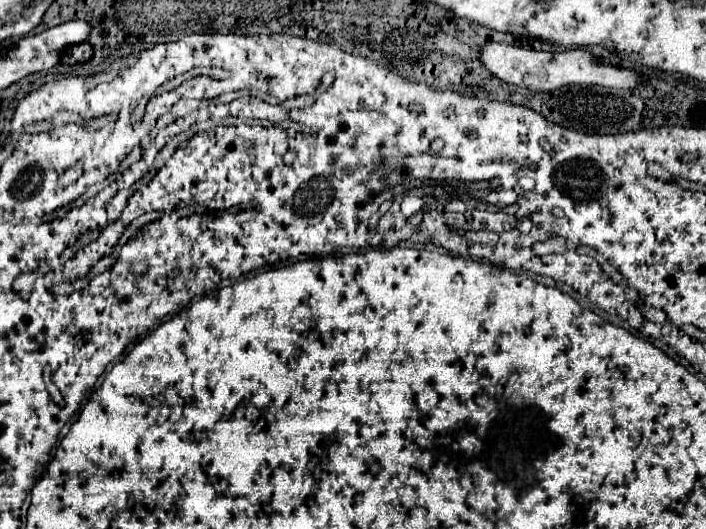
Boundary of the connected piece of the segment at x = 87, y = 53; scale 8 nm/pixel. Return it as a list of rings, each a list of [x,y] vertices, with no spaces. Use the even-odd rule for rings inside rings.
[[[77,43],[77,45],[67,47],[67,51],[63,53],[61,61],[73,65],[73,63],[81,63],[81,61],[91,59],[91,55],[93,55],[93,49],[91,49],[89,43]]]

